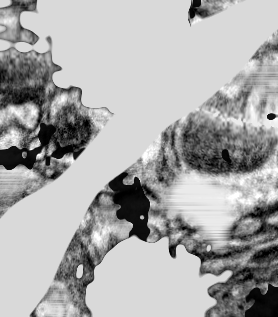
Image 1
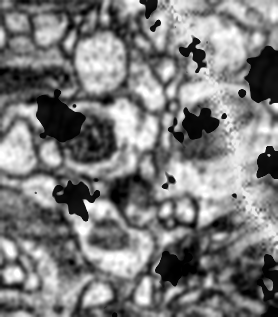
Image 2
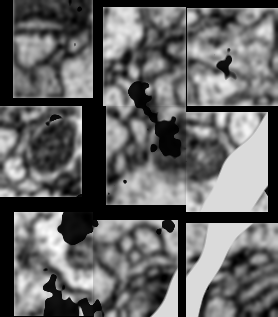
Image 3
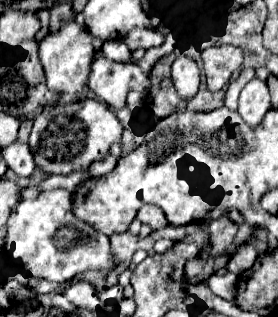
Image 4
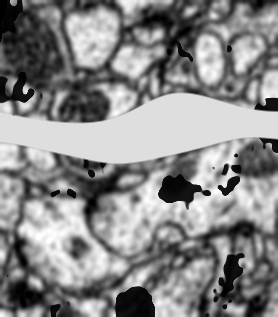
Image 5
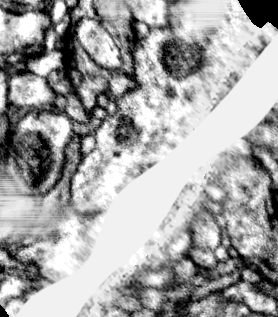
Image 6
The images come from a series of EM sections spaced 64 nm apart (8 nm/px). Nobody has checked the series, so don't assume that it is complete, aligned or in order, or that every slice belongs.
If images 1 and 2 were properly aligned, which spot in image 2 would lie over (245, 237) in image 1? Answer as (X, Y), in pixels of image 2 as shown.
(235, 225)

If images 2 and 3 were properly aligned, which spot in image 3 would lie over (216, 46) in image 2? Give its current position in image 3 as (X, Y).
(192, 85)

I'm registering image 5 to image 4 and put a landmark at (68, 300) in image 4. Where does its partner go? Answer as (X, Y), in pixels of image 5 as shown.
(81, 315)

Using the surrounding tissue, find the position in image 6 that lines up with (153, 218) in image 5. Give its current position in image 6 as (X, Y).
(129, 165)

